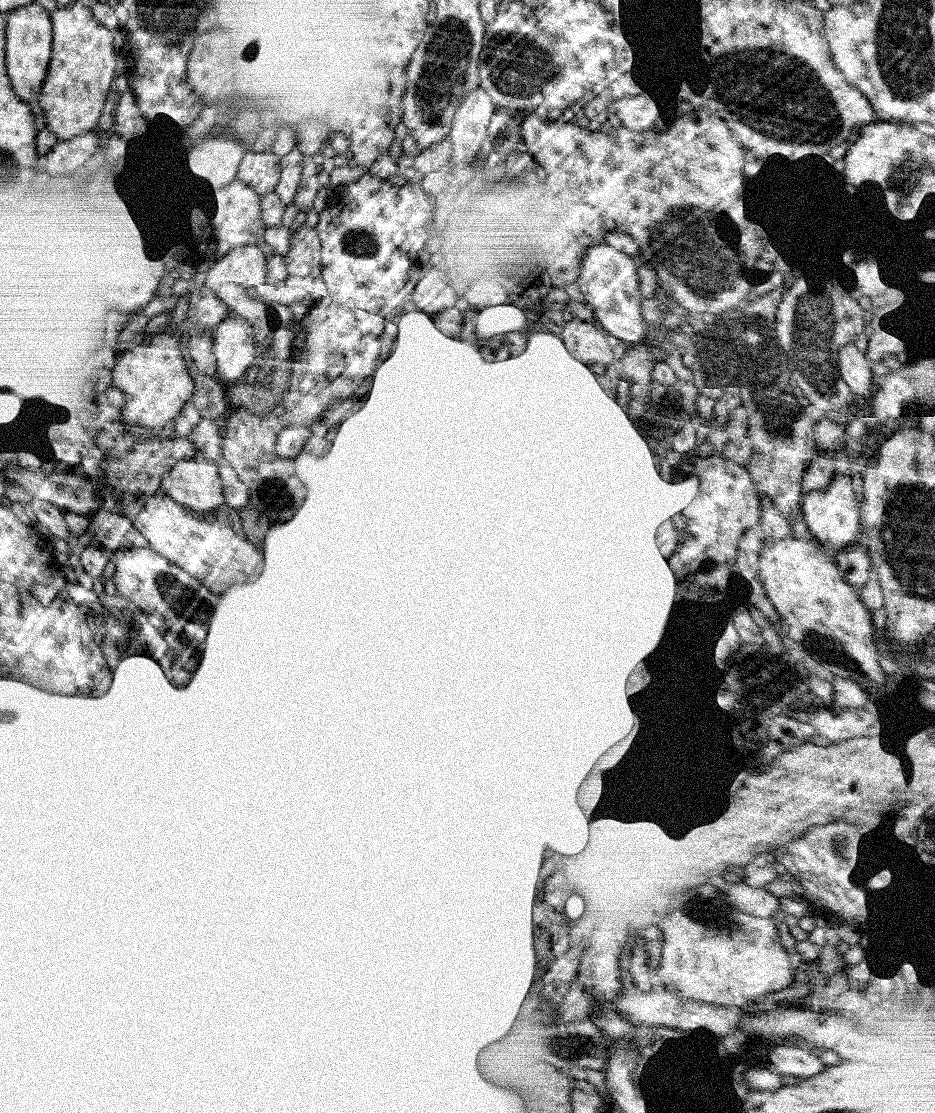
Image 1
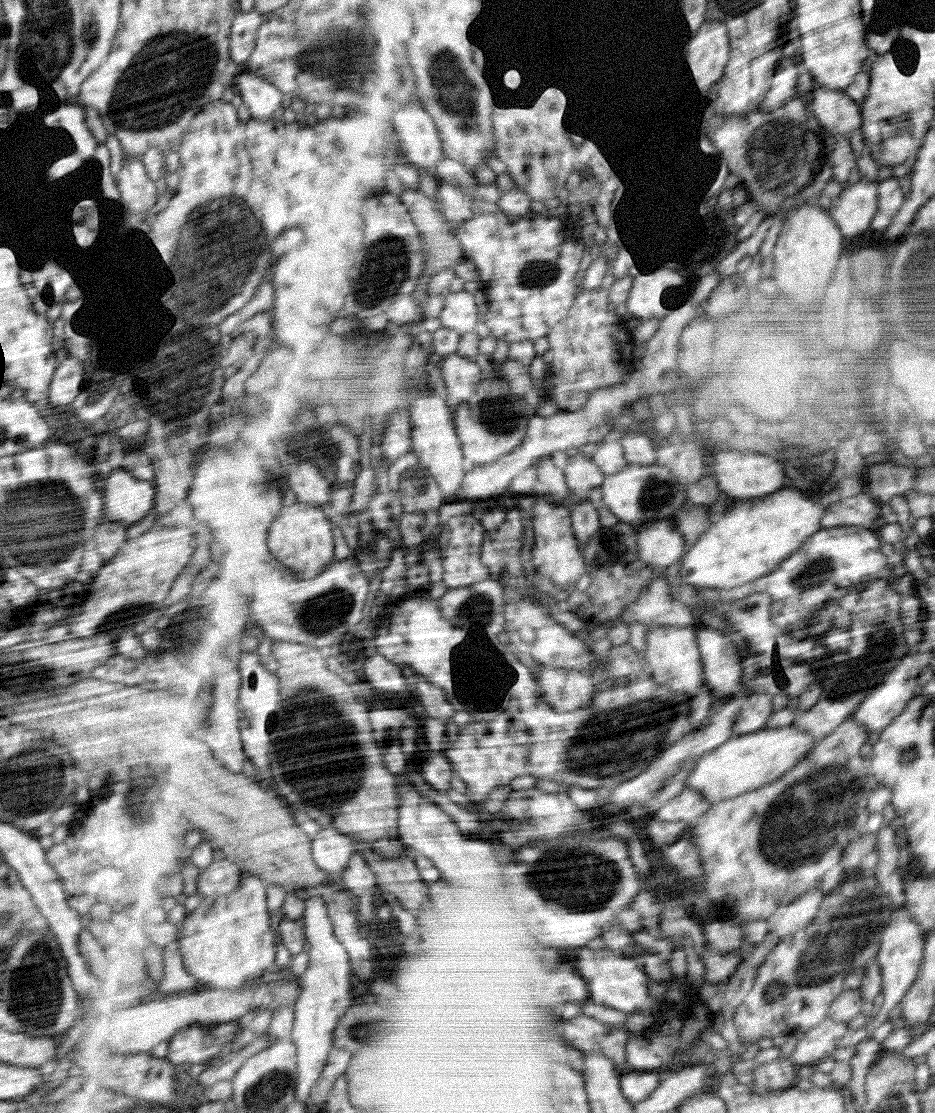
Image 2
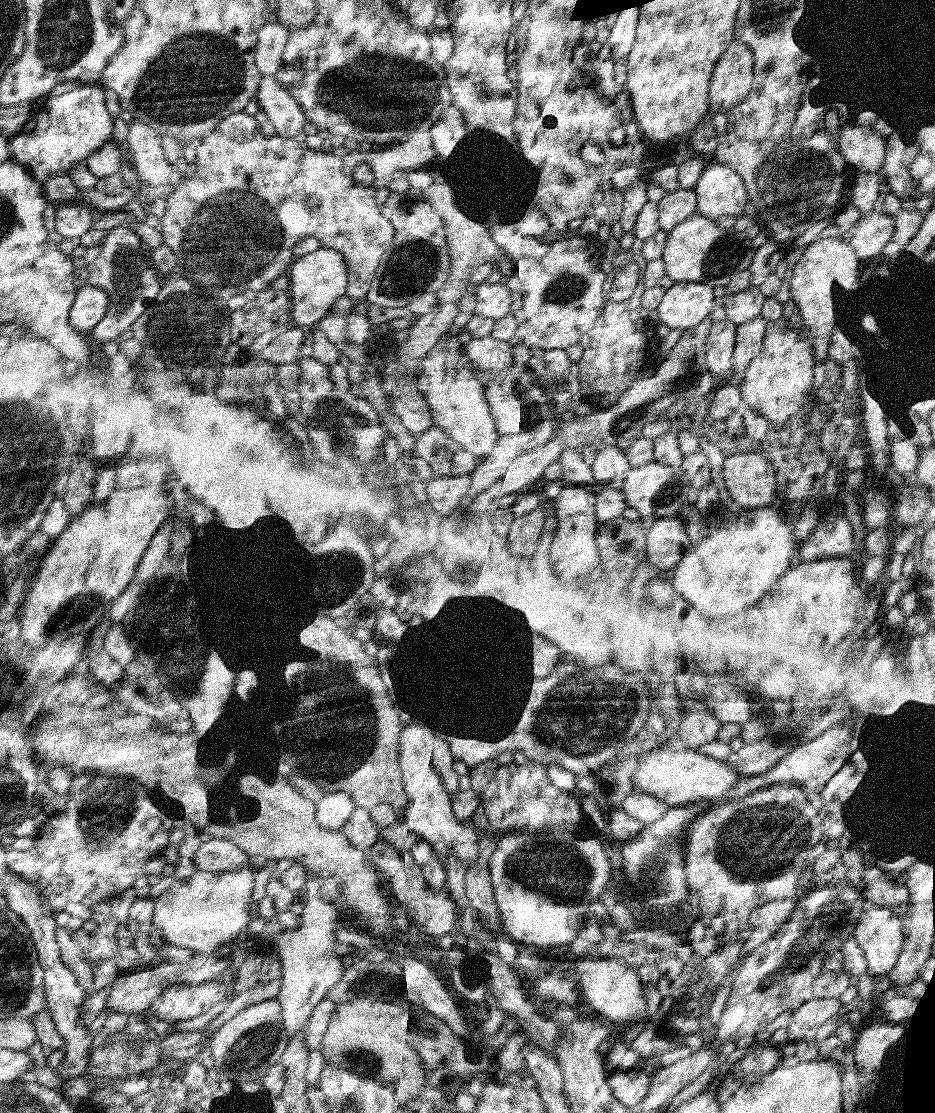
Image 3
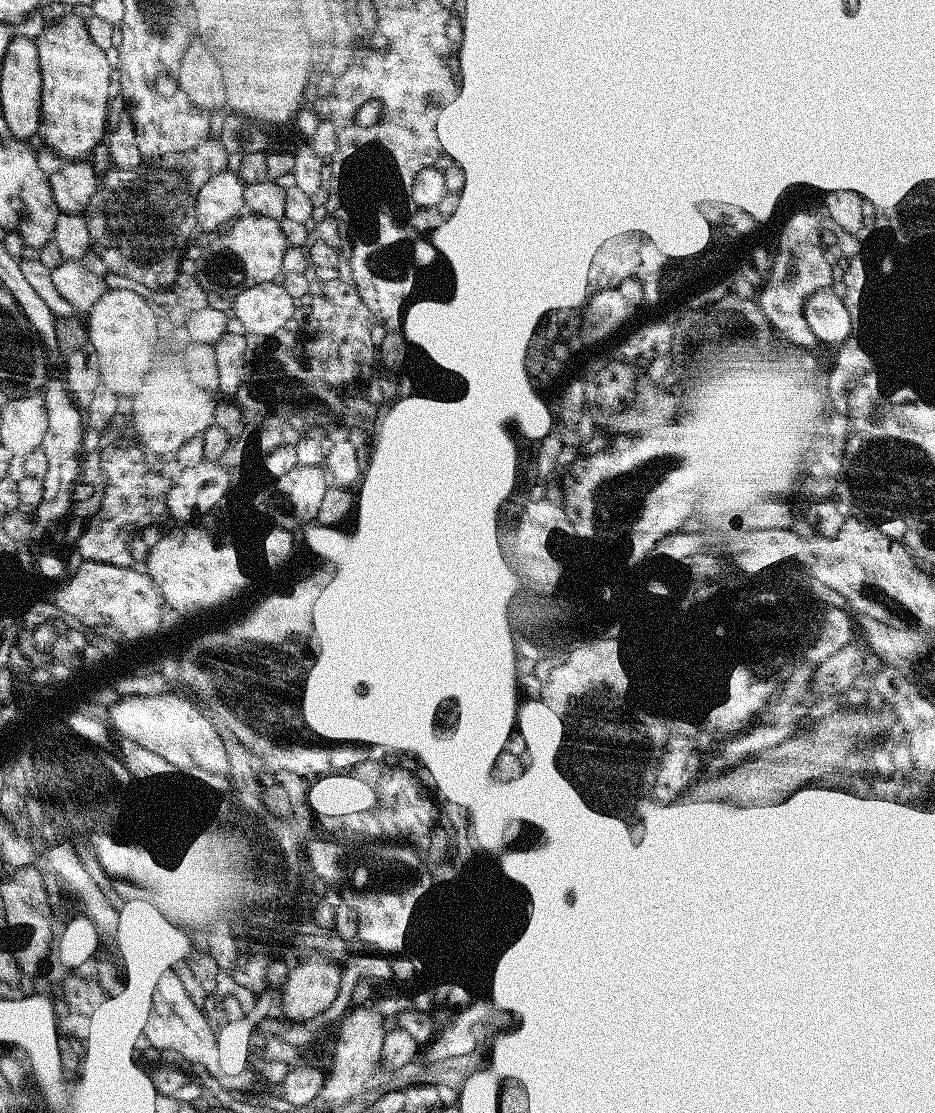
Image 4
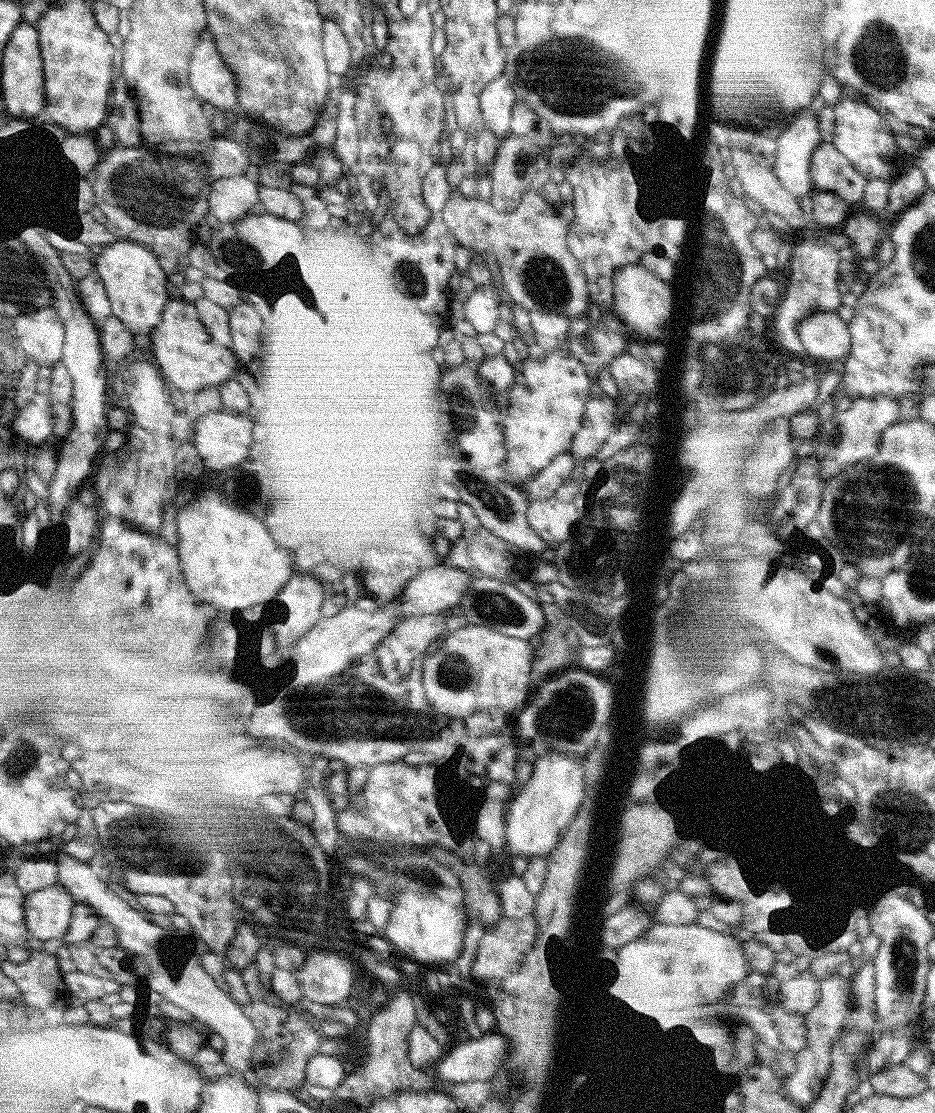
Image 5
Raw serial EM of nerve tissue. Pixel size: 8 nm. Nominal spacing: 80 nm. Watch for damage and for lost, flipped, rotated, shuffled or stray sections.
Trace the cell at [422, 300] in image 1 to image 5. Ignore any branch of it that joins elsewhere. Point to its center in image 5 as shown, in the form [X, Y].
[482, 309]

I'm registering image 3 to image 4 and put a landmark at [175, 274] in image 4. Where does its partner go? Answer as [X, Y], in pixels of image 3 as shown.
[769, 246]

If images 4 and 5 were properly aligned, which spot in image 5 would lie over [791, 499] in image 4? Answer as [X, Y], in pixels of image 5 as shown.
[774, 521]

